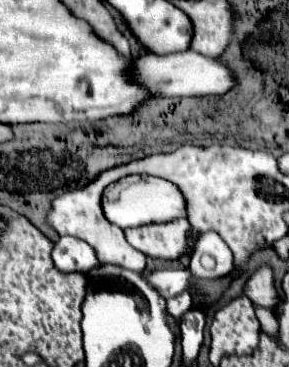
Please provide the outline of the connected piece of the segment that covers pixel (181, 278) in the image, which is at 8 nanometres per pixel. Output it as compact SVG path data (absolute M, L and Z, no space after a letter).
M143 269L141 271L143 277L149 281L149 285L153 285L153 289L157 289L161 293L161 297L169 299L169 297L177 297L181 291L185 291L191 283L191 275L189 271L175 271L175 269L159 269L159 271L151 271L151 269Z

